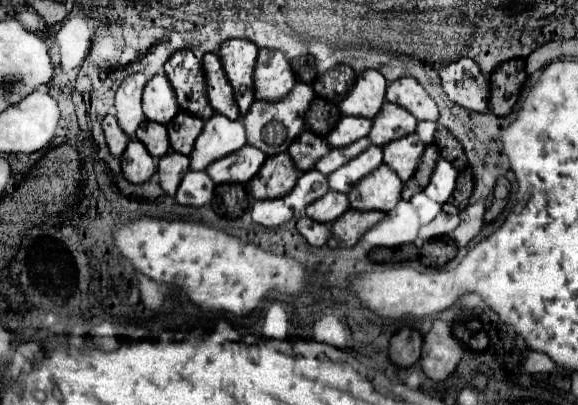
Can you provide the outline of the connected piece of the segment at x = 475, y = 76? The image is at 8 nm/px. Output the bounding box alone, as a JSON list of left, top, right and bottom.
[439,60,489,112]

